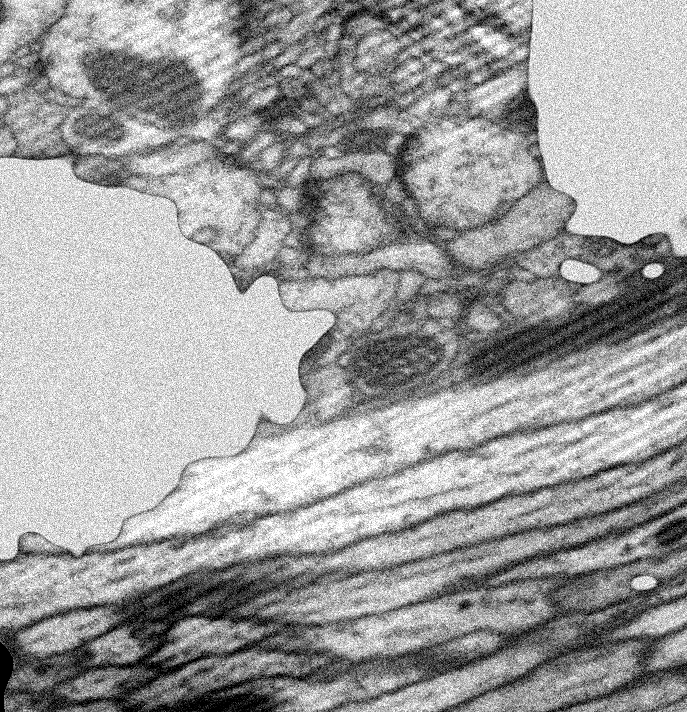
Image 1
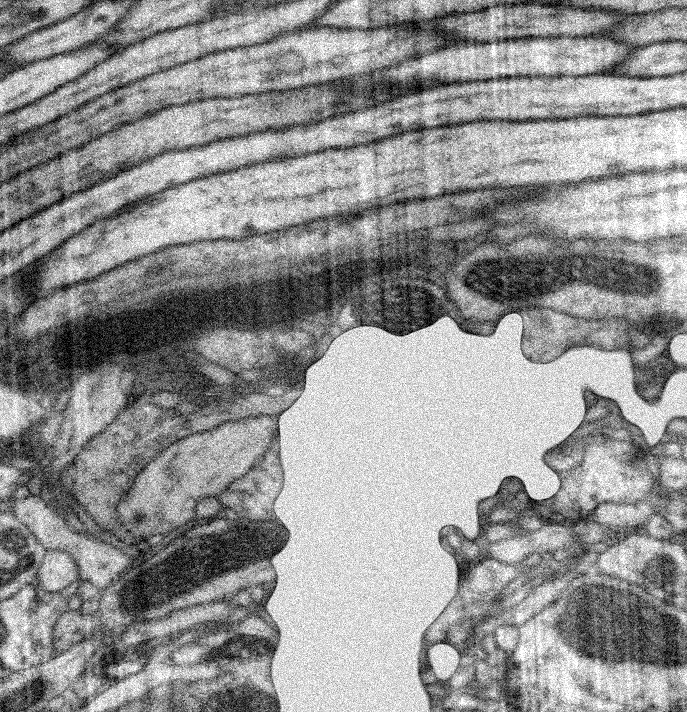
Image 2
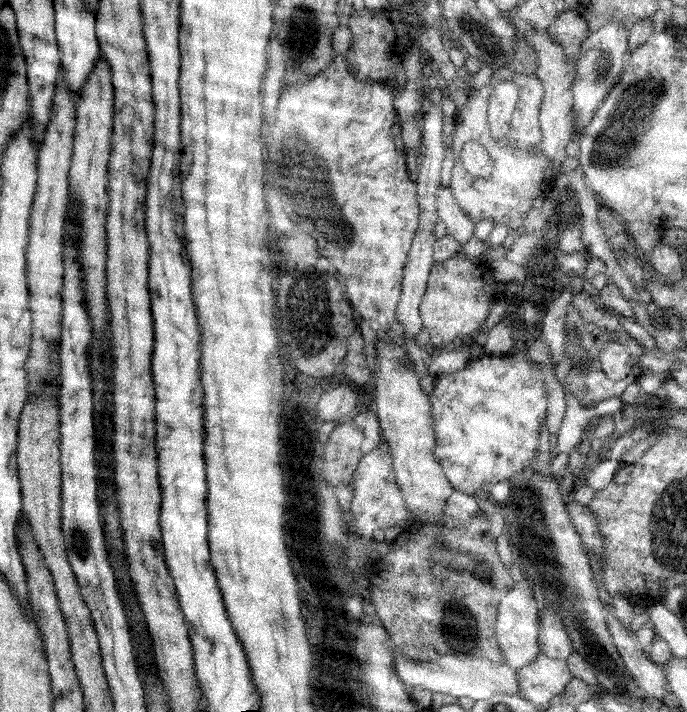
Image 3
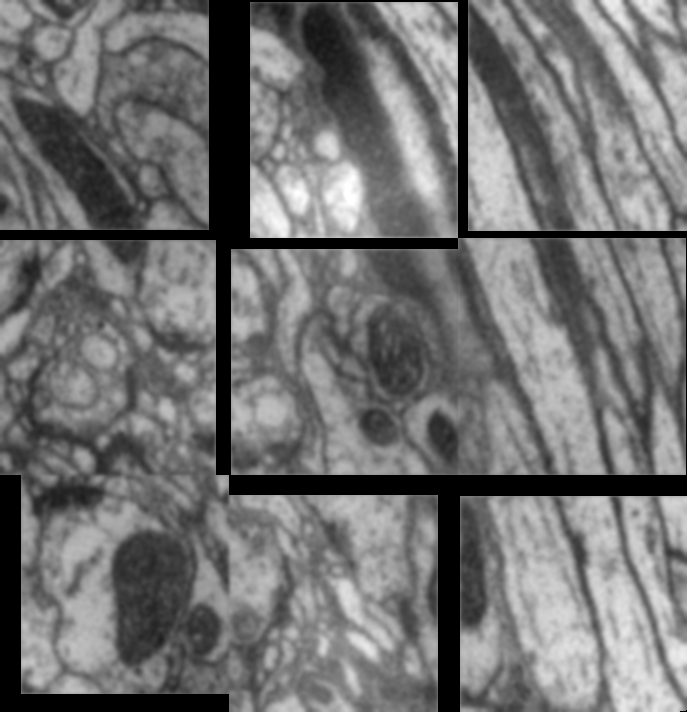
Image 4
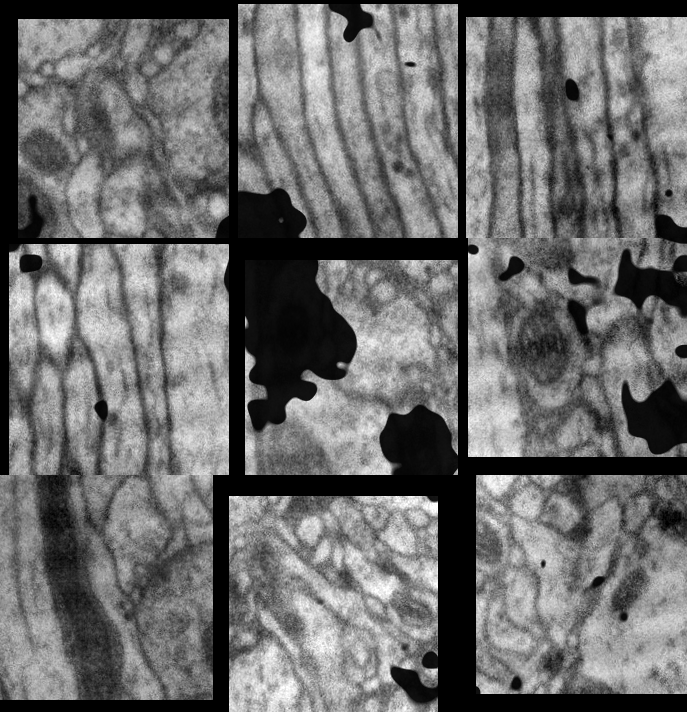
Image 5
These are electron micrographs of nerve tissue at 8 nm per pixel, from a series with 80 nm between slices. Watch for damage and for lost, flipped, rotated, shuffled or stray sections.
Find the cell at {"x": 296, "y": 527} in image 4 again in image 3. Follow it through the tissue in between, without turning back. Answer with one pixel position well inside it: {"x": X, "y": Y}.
{"x": 459, "y": 226}

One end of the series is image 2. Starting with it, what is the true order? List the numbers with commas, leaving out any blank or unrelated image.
2, 4, 1, 3, 5

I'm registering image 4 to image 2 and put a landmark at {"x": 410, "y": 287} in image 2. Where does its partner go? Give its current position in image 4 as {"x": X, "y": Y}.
{"x": 422, "y": 357}

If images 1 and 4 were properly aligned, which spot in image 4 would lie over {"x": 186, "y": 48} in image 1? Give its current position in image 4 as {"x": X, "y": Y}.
{"x": 113, "y": 553}

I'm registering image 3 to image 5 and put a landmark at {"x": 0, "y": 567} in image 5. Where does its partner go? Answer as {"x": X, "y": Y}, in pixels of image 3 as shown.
{"x": 243, "y": 527}

